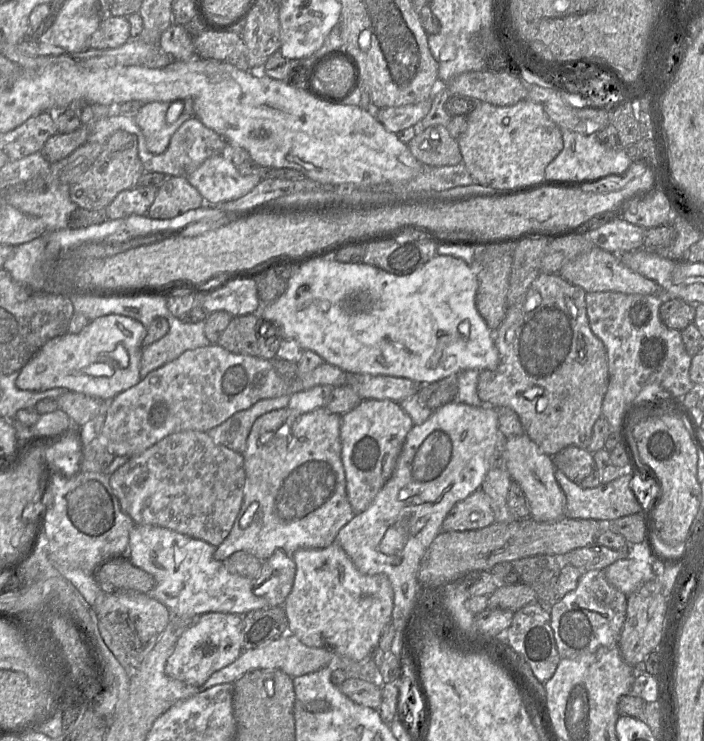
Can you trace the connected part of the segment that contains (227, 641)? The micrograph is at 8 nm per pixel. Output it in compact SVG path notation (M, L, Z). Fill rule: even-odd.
M206 613L199 616L178 639L174 652L168 658L165 673L170 678L200 687L216 671L233 663L242 653L243 615L228 613Z

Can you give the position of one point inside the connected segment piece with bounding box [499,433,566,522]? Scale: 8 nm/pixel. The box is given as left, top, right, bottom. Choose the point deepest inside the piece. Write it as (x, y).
(524, 461)

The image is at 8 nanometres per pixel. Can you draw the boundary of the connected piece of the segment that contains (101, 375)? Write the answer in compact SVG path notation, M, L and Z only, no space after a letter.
M109 314L90 320L79 333L65 333L47 341L19 370L15 381L22 390L45 391L55 387L81 392L102 401L110 401L117 394L136 385L140 380L140 361L147 328L139 321L118 314Z

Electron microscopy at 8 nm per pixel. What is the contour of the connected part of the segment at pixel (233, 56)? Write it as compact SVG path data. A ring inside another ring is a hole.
M206 30L193 40L195 54L204 59L225 61L234 65L246 56L246 47L242 36L232 31L217 32Z

